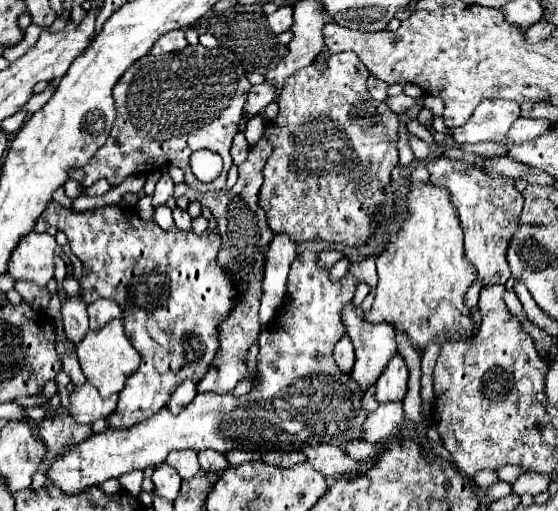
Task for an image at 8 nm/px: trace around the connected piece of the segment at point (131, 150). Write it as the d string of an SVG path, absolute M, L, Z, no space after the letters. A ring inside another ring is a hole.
M199 44L173 54L147 54L133 62L113 88L117 118L109 140L85 166L73 168L69 178L81 186L91 186L107 178L111 186L117 186L131 174L179 166L185 172L185 184L193 190L219 192L225 188L231 166L229 148L237 134L237 124L243 118L243 104L249 90L251 84L245 78L245 68L239 58L223 46L209 50ZM201 148L213 150L223 158L223 172L217 182L203 184L189 168L189 156Z

